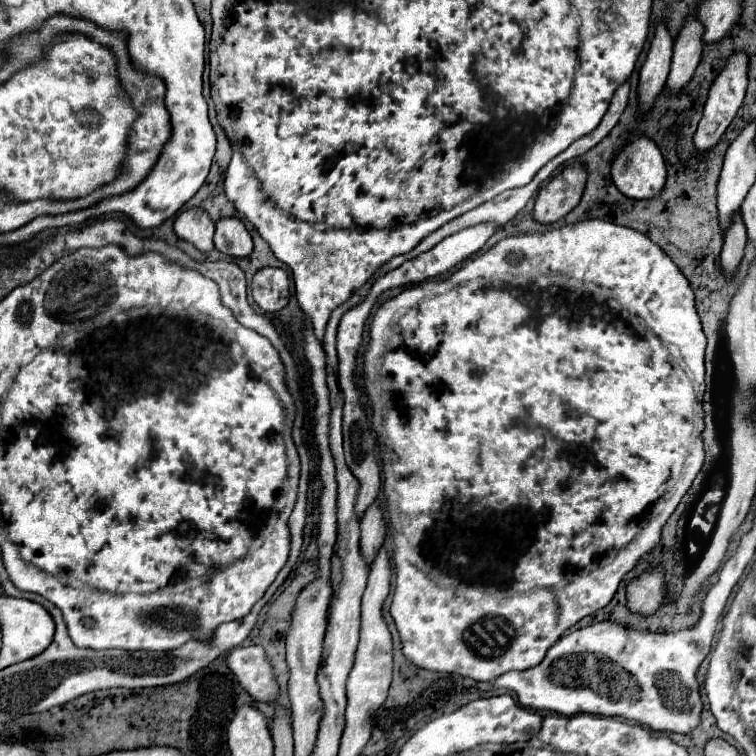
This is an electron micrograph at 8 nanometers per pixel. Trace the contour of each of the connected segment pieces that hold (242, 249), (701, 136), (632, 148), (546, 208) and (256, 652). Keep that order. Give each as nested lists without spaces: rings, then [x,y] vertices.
[[[221,217],[215,229],[215,247],[225,255],[247,257],[253,251],[253,241],[241,219]]]
[[[735,53],[735,57],[731,57],[731,61],[727,61],[725,69],[713,81],[713,85],[709,89],[709,99],[705,103],[703,119],[701,119],[697,133],[695,133],[695,147],[699,153],[711,151],[719,143],[719,139],[723,137],[723,133],[727,131],[731,121],[735,119],[737,109],[741,107],[743,97],[745,97],[745,89],[747,89],[747,65],[749,65],[747,57],[743,57],[743,53]]]
[[[647,137],[629,141],[625,149],[617,153],[611,177],[617,189],[631,199],[657,197],[667,177],[659,147]]]
[[[581,165],[567,167],[561,175],[553,177],[537,195],[535,209],[533,209],[533,219],[539,221],[539,223],[555,223],[561,217],[565,217],[581,201],[581,193],[583,193],[583,187],[585,187],[585,177],[587,177],[587,171]]]
[[[233,649],[227,655],[227,665],[255,701],[275,703],[279,697],[279,683],[265,649]]]

